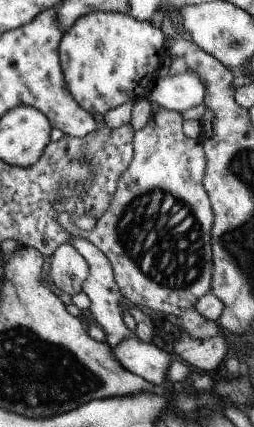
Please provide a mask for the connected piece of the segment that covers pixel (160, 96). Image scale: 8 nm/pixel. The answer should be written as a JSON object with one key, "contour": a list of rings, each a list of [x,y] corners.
{"contour":[[[192,71],[170,76],[156,81],[150,90],[148,100],[165,110],[179,114],[203,101],[205,89],[199,77]]]}

